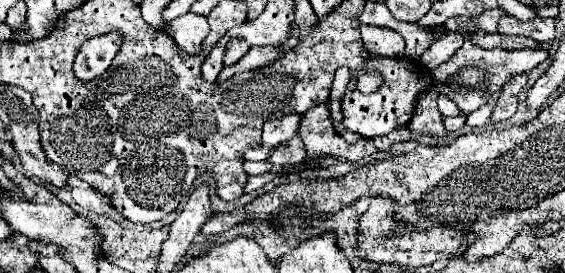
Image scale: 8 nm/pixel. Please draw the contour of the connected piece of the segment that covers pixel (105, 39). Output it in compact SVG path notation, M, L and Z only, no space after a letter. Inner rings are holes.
M109 32L105 36L97 36L83 42L73 64L75 76L79 80L93 80L101 76L109 68L115 54L119 52L119 46L121 46L119 32Z

